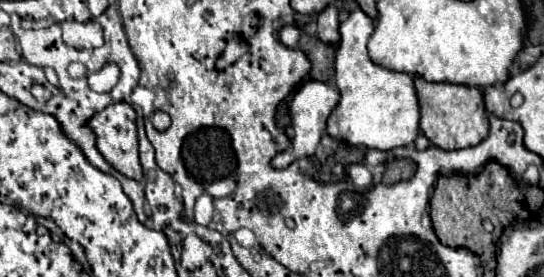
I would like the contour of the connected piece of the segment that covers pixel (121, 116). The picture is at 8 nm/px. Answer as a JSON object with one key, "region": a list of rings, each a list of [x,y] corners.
{"region":[[[113,103],[105,107],[103,111],[95,113],[89,119],[89,127],[95,133],[97,139],[97,149],[105,157],[105,161],[123,173],[129,179],[141,181],[143,179],[143,169],[139,160],[139,143],[137,143],[137,127],[135,127],[135,111],[129,103]]]}

